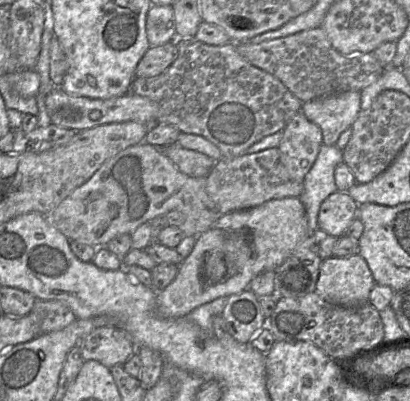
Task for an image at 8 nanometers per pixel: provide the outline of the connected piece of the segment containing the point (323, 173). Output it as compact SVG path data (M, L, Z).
M321 145L311 169L304 178L304 188L299 196L308 218L309 233L318 227L318 214L322 202L337 191L334 178L336 166L343 162L343 152L336 145Z

